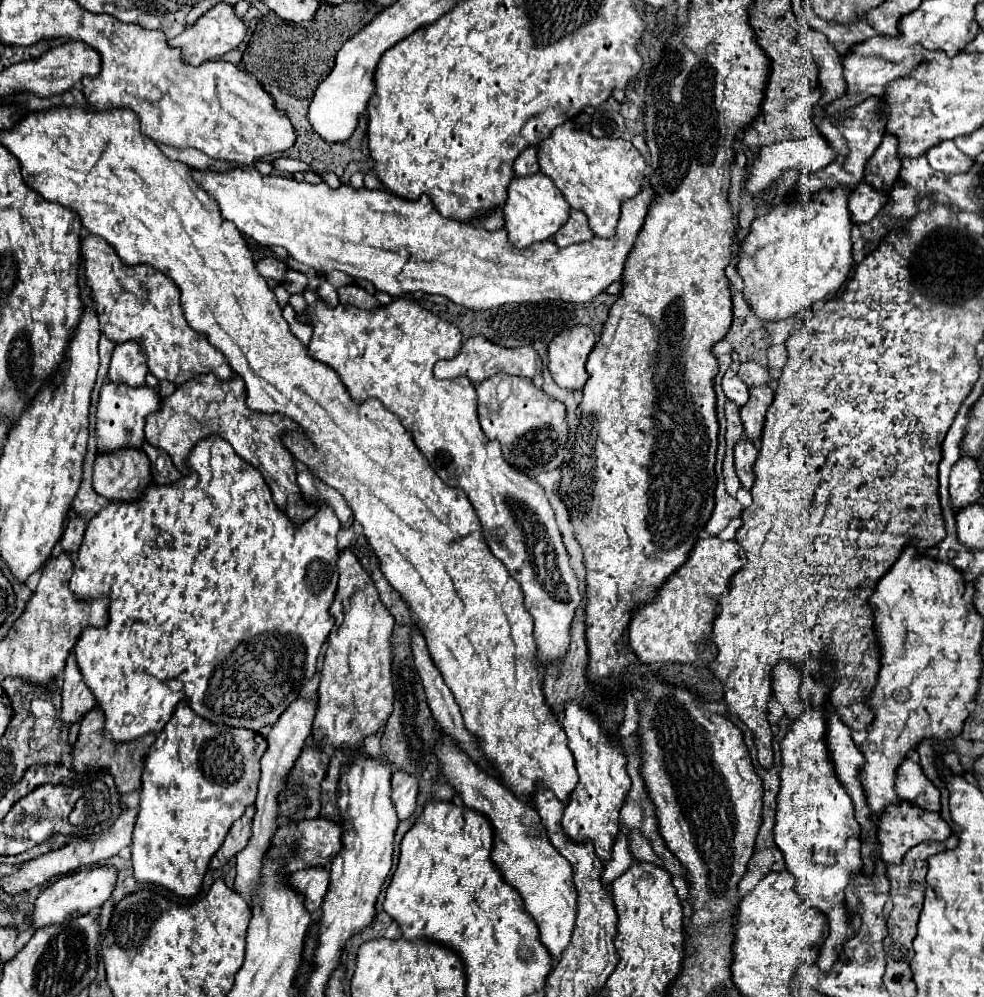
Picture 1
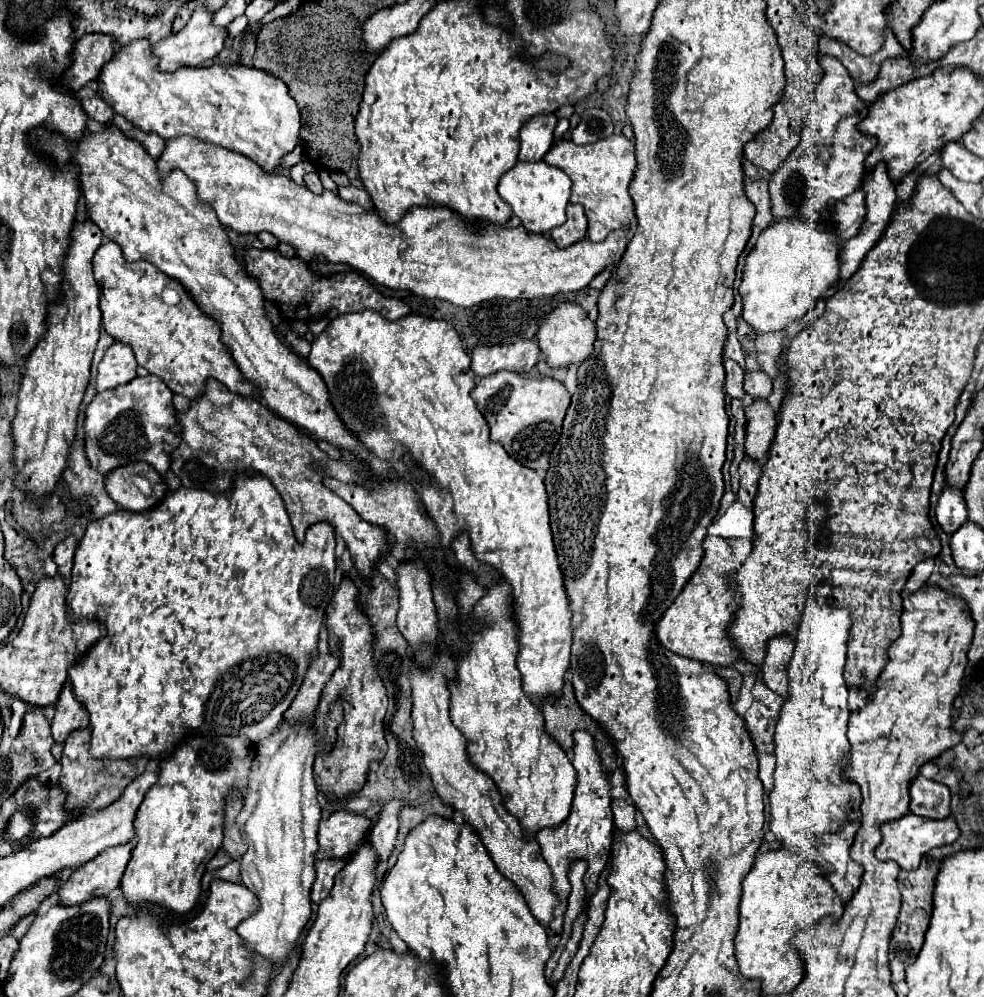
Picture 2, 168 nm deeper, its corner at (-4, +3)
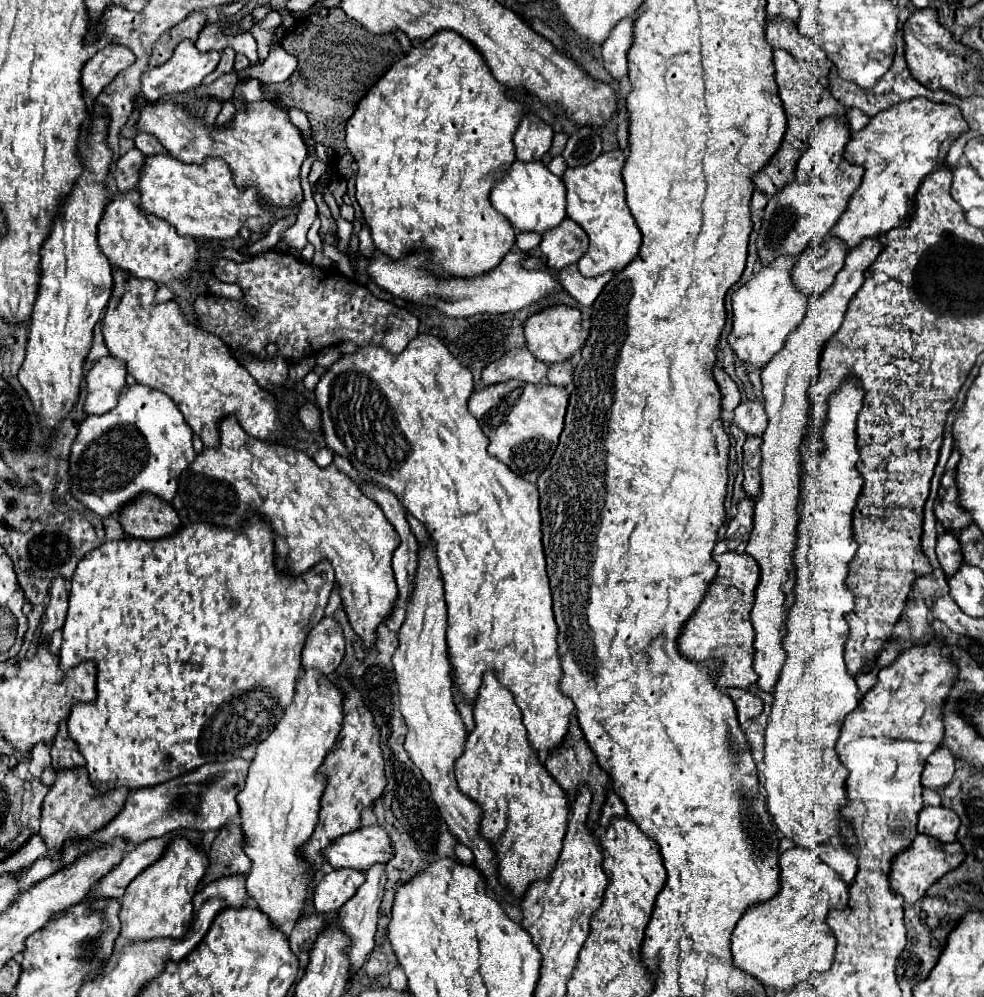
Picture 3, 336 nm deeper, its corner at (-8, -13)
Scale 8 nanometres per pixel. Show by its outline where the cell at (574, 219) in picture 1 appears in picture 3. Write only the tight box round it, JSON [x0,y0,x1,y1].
[539,218,589,270]

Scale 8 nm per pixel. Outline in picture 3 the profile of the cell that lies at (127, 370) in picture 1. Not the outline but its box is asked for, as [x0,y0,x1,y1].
[85,356,125,414]

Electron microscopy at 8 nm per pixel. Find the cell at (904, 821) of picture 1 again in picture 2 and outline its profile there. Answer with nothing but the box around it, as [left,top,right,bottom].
[875,812,959,870]

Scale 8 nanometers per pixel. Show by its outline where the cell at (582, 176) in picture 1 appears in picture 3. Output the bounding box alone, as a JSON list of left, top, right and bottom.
[565,150,641,276]

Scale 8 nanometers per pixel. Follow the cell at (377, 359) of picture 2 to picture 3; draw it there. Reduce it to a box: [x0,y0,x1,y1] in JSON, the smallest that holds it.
[315,334,575,754]

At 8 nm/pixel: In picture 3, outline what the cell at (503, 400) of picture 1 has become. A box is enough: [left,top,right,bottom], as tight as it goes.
[469,380,567,482]

